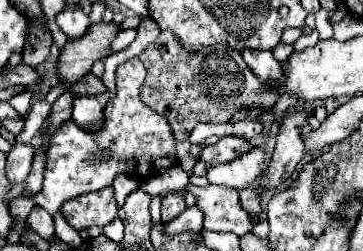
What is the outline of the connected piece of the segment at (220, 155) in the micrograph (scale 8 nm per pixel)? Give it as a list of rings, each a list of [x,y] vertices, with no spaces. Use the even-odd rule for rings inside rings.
[[[226,135],[222,139],[218,139],[218,143],[214,145],[206,145],[202,149],[202,155],[198,159],[198,163],[192,169],[192,175],[206,175],[206,171],[212,165],[218,163],[226,163],[226,161],[234,161],[240,155],[244,155],[246,151],[250,151],[254,145],[244,139],[244,137],[236,137],[236,135]]]

